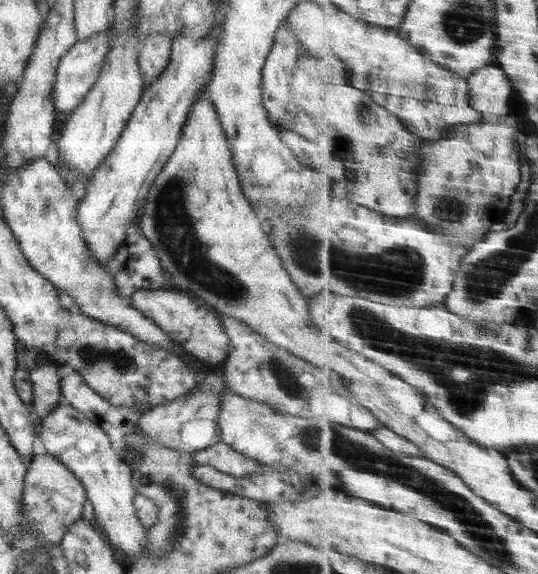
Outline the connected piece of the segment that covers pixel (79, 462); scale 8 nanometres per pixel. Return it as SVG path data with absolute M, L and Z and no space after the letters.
M61 403L45 419L40 420L37 432L45 449L47 449L47 453L55 456L83 484L86 498L91 500L94 509L93 521L112 548L123 551L129 558L138 555L142 551L142 547L146 545L147 529L142 527L135 514L133 498L136 491L133 487L130 467L119 451L112 447L108 434L73 406Z

